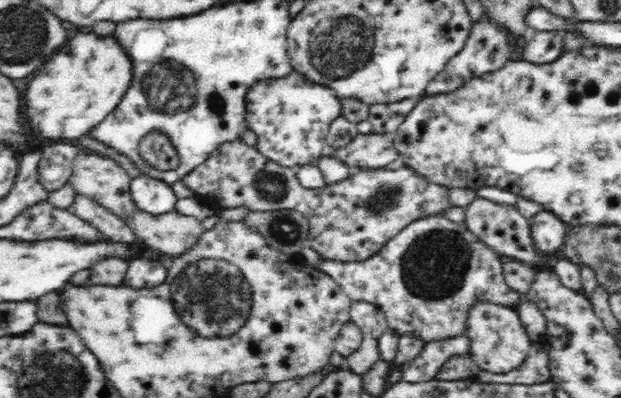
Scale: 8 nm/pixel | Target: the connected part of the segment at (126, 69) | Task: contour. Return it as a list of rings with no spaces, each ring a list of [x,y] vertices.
[[[77,34],[66,44],[57,50],[54,55],[31,76],[31,82],[27,84],[25,92],[25,118],[27,118],[27,128],[33,138],[49,138],[49,140],[71,140],[79,139],[91,131],[93,126],[97,126],[117,104],[119,98],[129,86],[131,80],[131,62],[119,44],[115,42],[113,36],[109,38],[99,38],[97,34]]]

